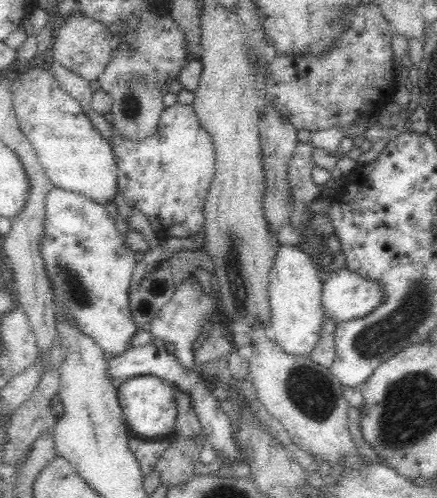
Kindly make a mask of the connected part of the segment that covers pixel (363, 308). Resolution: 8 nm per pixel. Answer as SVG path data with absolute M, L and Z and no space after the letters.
M346 268L326 277L321 288L323 314L340 322L370 314L385 298L376 281L362 278Z

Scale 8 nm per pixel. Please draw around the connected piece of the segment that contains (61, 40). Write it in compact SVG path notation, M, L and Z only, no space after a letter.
M76 10L74 14L64 18L50 48L53 59L62 67L75 72L84 80L91 81L98 79L104 72L115 46L116 40L111 37L108 25L98 22L94 18L88 18Z

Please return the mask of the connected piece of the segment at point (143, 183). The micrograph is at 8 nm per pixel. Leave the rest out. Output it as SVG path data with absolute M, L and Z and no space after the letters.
M175 103L165 107L154 131L144 140L128 140L113 128L111 147L118 169L117 184L126 202L142 212L149 220L158 220L168 236L186 238L205 230L204 205L215 169L215 150L208 132L202 128L191 104Z

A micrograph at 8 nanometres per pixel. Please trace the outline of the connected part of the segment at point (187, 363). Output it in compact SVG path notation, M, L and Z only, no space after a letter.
M188 276L182 284L175 289L172 299L162 308L160 312L151 321L152 327L149 332L154 338L162 340L165 343L173 343L176 346L175 357L180 364L192 370L194 364L194 349L192 345L203 333L203 328L212 318L216 318L219 310L219 302L216 296L207 295L202 285L194 276Z

